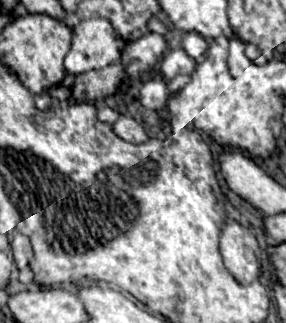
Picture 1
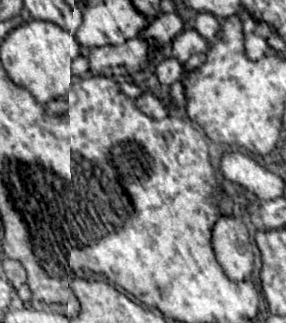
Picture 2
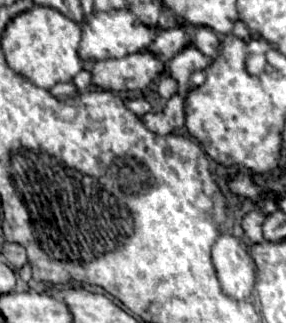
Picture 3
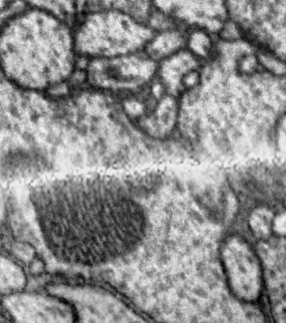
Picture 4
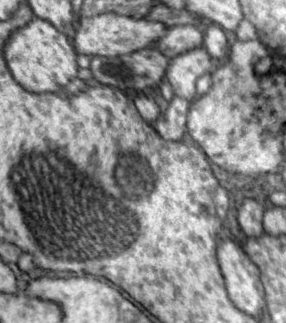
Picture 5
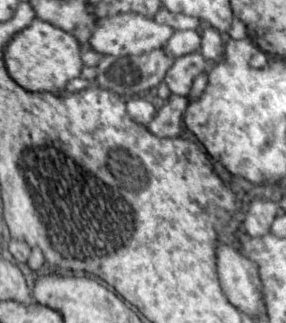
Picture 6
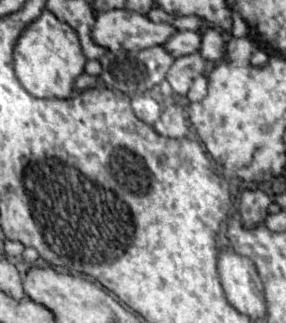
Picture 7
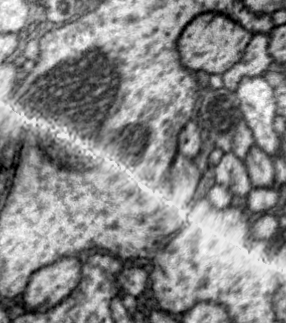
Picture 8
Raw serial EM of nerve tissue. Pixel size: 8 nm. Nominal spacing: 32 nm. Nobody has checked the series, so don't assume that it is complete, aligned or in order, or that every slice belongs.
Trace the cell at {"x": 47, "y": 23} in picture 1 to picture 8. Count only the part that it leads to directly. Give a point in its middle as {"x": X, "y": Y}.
{"x": 212, "y": 45}

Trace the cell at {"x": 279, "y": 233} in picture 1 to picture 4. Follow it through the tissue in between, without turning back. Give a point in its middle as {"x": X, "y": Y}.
{"x": 285, "y": 224}

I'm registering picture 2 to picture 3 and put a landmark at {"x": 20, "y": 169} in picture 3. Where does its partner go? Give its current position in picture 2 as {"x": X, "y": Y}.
{"x": 20, "y": 185}

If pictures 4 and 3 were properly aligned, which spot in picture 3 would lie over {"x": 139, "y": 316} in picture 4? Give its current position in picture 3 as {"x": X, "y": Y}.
{"x": 131, "y": 317}

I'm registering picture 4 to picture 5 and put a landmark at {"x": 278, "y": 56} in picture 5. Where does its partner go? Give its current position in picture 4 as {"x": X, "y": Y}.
{"x": 263, "y": 54}

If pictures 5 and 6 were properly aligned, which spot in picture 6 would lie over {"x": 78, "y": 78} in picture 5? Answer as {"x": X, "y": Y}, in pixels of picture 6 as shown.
{"x": 77, "y": 78}

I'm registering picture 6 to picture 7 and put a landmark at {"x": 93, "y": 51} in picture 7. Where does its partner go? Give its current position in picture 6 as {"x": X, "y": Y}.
{"x": 93, "y": 56}

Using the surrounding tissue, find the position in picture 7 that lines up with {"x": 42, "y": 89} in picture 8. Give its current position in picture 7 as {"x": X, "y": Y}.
{"x": 56, "y": 237}

